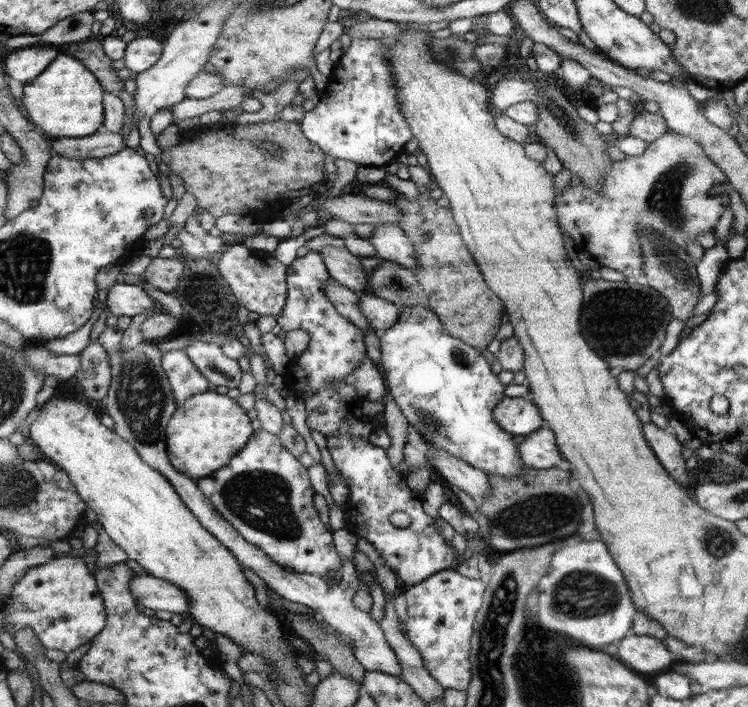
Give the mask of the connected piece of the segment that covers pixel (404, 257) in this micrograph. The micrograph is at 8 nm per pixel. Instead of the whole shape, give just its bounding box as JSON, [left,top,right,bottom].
[369,226,417,272]

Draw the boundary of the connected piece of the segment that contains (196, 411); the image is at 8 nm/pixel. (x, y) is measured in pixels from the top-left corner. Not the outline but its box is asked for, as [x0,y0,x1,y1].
[166,389,255,481]

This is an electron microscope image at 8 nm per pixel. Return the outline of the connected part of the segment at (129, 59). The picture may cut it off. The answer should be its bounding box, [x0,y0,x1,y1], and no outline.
[123,33,163,73]

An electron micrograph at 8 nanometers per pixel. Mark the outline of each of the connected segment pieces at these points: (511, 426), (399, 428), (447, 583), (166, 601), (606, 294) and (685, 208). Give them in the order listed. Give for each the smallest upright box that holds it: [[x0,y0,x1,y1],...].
[[495,397,542,435],[384,394,408,466],[404,570,487,690],[131,574,190,616],[580,279,672,371],[556,133,730,278]]

